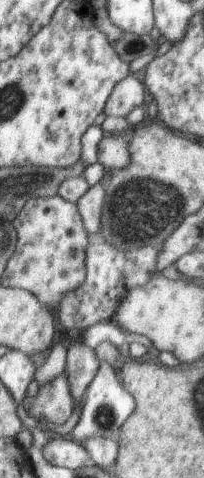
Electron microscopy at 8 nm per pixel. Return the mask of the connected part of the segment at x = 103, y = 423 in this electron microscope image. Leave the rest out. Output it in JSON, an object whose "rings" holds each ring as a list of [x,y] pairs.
{"rings":[[[108,363],[99,365],[97,375],[89,383],[86,389],[81,416],[70,432],[70,437],[78,444],[91,437],[111,437],[118,440],[121,426],[132,416],[136,408],[136,399],[129,395],[120,378],[120,372],[116,367]]]}

